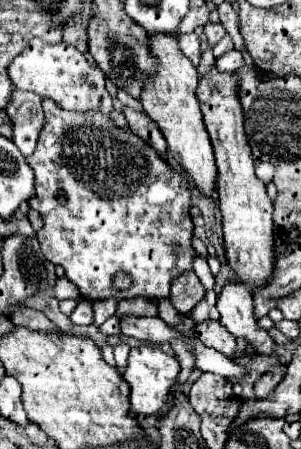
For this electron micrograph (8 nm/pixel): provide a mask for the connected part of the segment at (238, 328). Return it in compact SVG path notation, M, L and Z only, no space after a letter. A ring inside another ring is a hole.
M242 282L224 284L222 292L218 294L218 312L222 326L236 338L246 338L246 342L254 344L260 354L272 354L276 350L276 344L268 332L258 328L252 294L246 290L246 286L242 286Z

